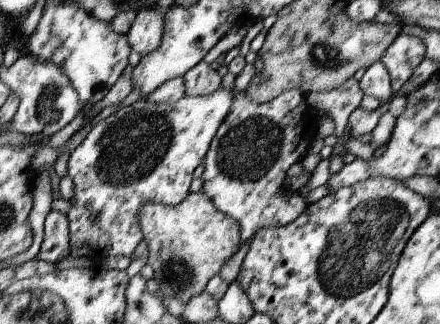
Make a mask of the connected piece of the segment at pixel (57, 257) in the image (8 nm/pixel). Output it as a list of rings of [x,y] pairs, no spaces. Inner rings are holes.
[[[51,209],[45,218],[43,241],[36,257],[55,265],[69,255],[68,218],[63,212]]]

